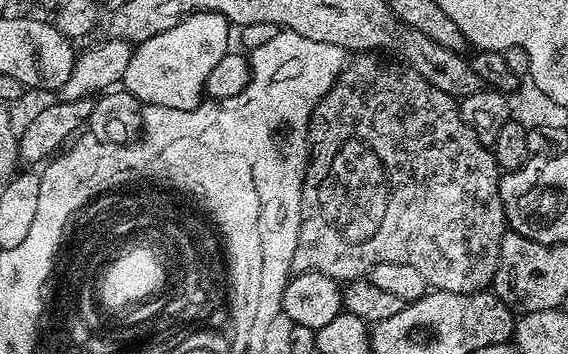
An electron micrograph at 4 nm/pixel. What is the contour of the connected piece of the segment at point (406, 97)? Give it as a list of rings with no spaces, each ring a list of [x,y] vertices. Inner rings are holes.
[[[356,55],[345,64],[340,76],[330,87],[330,91],[314,107],[308,124],[308,169],[304,173],[302,187],[302,215],[298,231],[298,247],[294,247],[292,273],[318,272],[337,279],[363,278],[378,263],[407,263],[415,267],[433,290],[441,289],[451,293],[479,293],[492,284],[502,239],[506,232],[504,208],[500,198],[502,170],[495,159],[493,150],[481,141],[480,136],[462,119],[457,98],[438,91],[434,83],[426,83],[418,71],[407,64],[391,65],[380,55]]]

